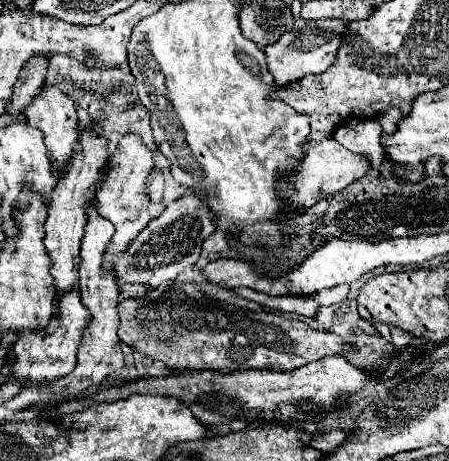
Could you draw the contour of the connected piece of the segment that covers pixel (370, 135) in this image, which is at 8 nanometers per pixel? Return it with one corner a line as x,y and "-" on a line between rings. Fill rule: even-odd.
360,118
348,122
348,126
342,126
334,132
334,138
344,144
348,150
364,152
368,158
372,158
374,168
382,168
386,160
386,150
380,142
382,128
376,118

